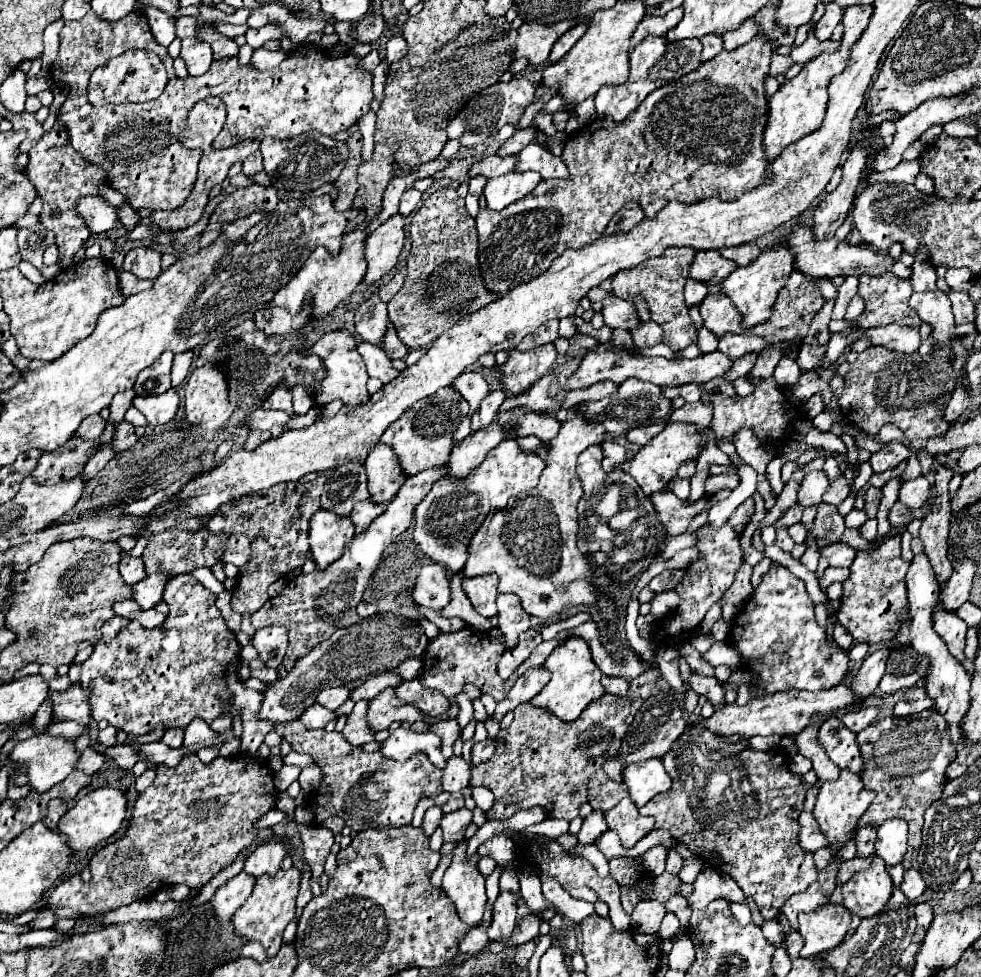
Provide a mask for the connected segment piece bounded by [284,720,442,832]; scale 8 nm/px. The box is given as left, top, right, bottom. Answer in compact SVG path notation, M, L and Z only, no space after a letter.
M300 720L288 722L284 726L284 738L292 744L292 750L298 754L310 754L316 764L322 768L322 784L318 790L310 792L306 796L306 806L314 814L314 824L322 826L322 822L330 816L338 816L350 826L354 832L368 830L368 828L396 828L406 826L412 822L412 812L422 796L436 798L442 792L442 772L424 756L424 754L412 754L404 762L394 762L382 758L378 752L362 752L360 748L346 742L346 738L340 732L326 732L326 730L308 730L302 726Z

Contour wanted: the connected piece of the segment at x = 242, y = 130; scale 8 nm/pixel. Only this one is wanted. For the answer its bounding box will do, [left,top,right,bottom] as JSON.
[50,10,372,210]

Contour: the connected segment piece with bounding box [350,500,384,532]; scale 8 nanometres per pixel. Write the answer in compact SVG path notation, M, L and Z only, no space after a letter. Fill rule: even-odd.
M364 500L364 502L356 504L352 514L350 514L350 518L352 518L354 526L356 526L356 532L362 532L366 526L370 526L370 522L374 518L378 518L382 512L384 512L384 506L378 506L378 504L370 502L370 500Z

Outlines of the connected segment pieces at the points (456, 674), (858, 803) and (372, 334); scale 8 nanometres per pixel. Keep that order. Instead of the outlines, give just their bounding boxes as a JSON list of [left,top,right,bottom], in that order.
[[420,628,514,698],[814,770,876,848],[356,294,390,344]]

